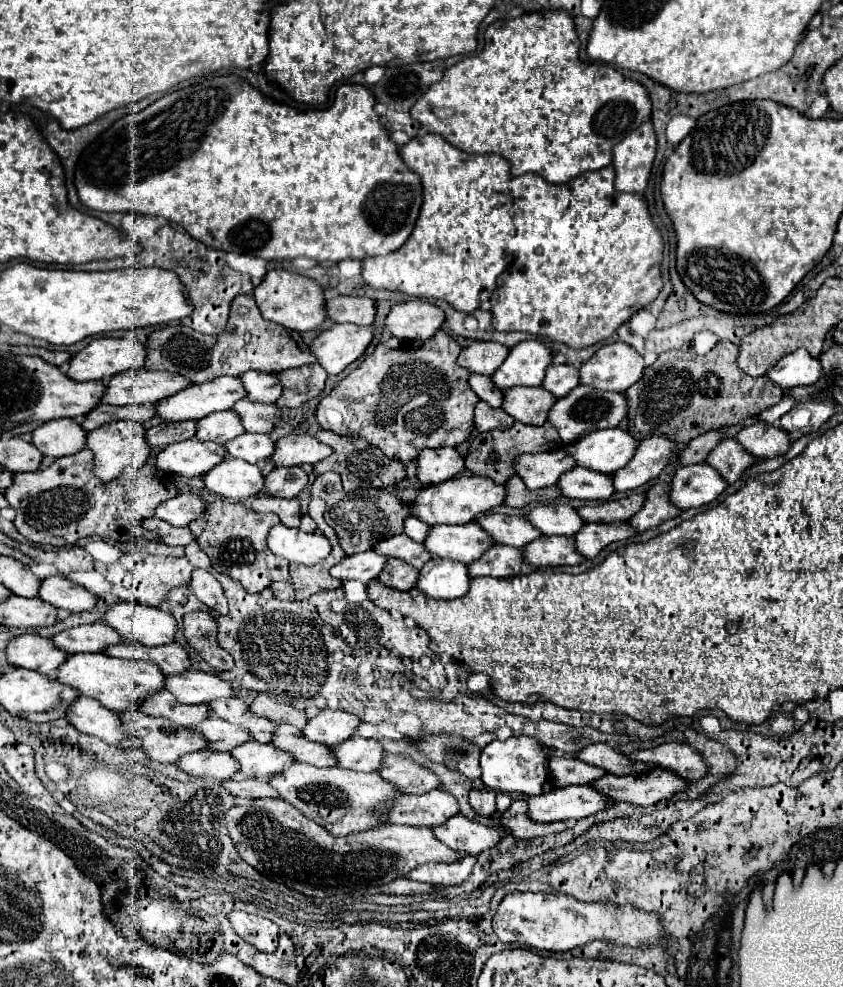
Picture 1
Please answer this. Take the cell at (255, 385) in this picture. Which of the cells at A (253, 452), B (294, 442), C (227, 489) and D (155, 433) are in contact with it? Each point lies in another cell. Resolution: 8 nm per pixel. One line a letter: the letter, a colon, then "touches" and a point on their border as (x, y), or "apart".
A: apart
B: apart
C: apart
D: apart

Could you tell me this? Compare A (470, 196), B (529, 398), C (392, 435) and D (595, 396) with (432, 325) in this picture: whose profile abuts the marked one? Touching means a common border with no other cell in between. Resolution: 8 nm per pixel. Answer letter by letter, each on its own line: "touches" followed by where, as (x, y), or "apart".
A: touches (423, 298)
B: apart
C: touches (416, 340)
D: apart

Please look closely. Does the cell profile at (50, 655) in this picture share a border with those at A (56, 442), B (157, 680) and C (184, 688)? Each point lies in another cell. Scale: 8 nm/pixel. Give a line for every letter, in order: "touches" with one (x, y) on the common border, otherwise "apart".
A: apart
B: touches (61, 665)
C: apart

